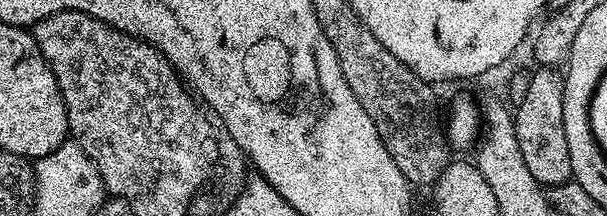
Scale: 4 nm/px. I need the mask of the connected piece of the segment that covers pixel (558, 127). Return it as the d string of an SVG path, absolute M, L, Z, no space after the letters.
M535 69L524 100L513 111L520 156L524 156L528 172L532 172L534 179L543 188L564 184L574 177L572 156L568 156L568 136L564 124L565 87L566 79L561 69Z

